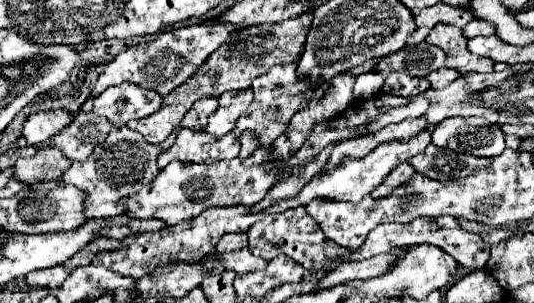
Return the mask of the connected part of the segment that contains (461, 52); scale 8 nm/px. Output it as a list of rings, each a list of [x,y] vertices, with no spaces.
[[[436,25],[430,35],[426,37],[430,45],[440,47],[446,53],[446,67],[456,69],[458,73],[476,71],[476,73],[490,73],[494,63],[490,59],[482,59],[468,51],[468,39],[462,35],[462,29],[450,25]]]

